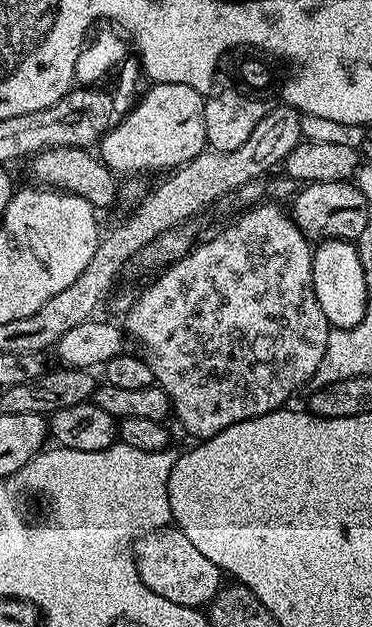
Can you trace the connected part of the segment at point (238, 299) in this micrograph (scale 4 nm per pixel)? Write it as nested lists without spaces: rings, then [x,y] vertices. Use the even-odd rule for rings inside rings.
[[[261,201],[255,207],[239,212],[240,216],[229,225],[225,231],[217,233],[213,239],[205,238],[203,242],[192,248],[192,251],[178,262],[163,268],[155,276],[156,279],[136,299],[136,304],[128,311],[128,316],[122,322],[123,330],[129,340],[140,342],[139,350],[143,358],[148,360],[152,370],[152,378],[172,398],[172,415],[190,434],[193,440],[203,441],[222,433],[235,423],[265,415],[271,411],[279,411],[284,403],[300,386],[311,384],[315,369],[321,364],[322,355],[326,350],[326,343],[330,324],[322,313],[322,305],[318,305],[318,297],[314,293],[312,280],[313,244],[300,232],[300,226],[287,210],[280,208],[276,201]]]

